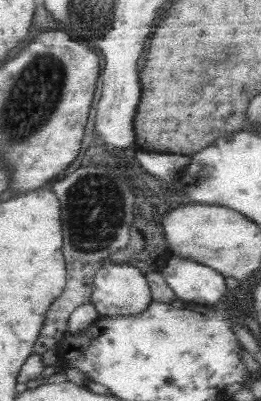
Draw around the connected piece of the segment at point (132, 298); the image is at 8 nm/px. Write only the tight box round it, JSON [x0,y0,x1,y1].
[92,261,151,316]

